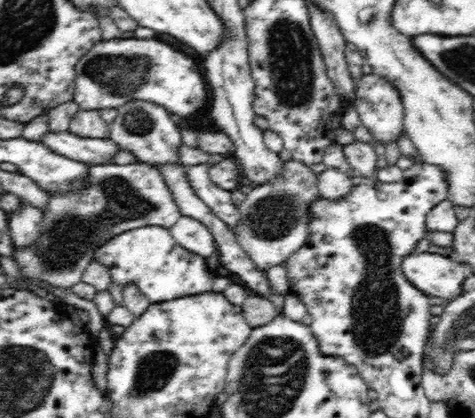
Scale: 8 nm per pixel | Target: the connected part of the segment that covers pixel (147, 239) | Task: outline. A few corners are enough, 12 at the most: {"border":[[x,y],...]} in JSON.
{"border":[[132,229],[95,250],[121,288],[154,304],[209,292],[218,275],[170,230]]}

